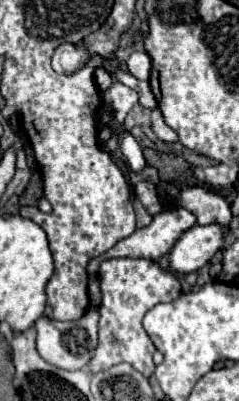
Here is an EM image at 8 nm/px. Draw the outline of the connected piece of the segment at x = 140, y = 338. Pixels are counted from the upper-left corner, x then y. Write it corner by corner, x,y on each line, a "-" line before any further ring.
107,259
99,269
99,287
101,287
101,305
99,305
99,345
93,359
89,361
89,371
99,373
117,363
129,363
147,379
155,373
153,353
157,351
151,337
143,329
145,313
163,301
175,301
181,297
179,279
161,269
157,261
151,259

